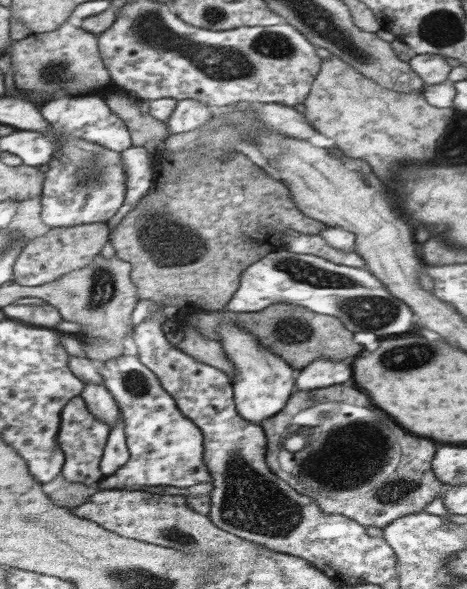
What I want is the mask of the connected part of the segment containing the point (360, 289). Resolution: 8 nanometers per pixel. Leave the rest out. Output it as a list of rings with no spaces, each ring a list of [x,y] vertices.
[[[285,248],[271,251],[265,258],[247,266],[238,292],[230,298],[223,312],[259,312],[273,303],[303,305],[320,315],[338,318],[347,330],[373,332],[377,336],[391,336],[409,332],[413,326],[413,312],[382,285],[369,270],[332,263],[312,254],[295,254]]]

